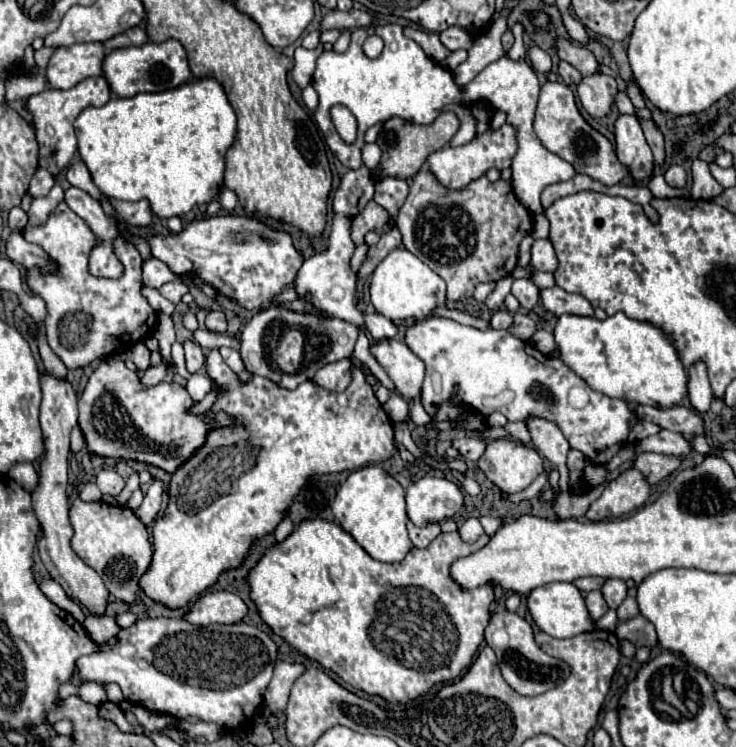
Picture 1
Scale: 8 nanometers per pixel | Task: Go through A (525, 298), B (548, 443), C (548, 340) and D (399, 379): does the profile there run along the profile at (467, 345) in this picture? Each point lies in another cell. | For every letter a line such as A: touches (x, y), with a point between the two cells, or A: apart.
A: apart
B: touches (558, 426)
C: touches (541, 351)
D: touches (419, 359)

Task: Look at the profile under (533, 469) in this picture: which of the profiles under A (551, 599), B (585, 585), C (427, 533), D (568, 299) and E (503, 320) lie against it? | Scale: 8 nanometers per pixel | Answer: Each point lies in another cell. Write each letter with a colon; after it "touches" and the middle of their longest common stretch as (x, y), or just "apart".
A: apart
B: apart
C: apart
D: apart
E: apart

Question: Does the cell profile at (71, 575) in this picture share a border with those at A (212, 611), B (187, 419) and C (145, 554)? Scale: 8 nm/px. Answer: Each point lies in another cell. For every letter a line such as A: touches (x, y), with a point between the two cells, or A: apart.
A: apart
B: touches (78, 410)
C: touches (77, 553)

